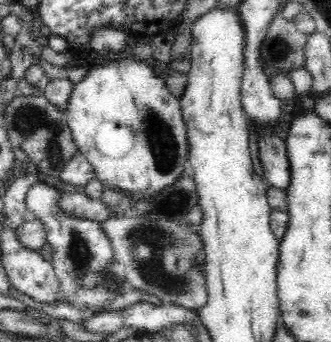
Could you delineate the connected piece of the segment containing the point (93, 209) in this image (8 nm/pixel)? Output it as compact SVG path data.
M60 193L60 197L57 197L57 208L65 214L94 222L107 221L112 217L109 208L101 200L91 200L81 193Z

